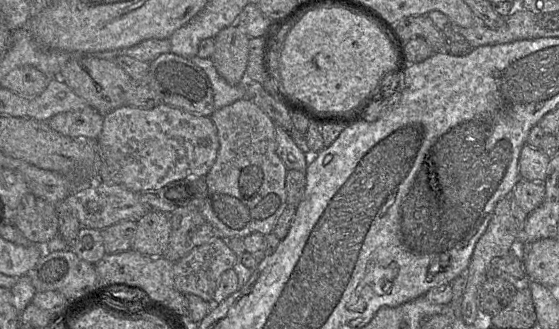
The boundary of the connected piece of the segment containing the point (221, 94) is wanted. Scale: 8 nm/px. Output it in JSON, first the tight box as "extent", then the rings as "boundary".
{"extent":[190,55,246,110],"boundary":[[[196,55],[190,59],[206,73],[211,83],[215,110],[246,98],[245,82],[234,86],[227,83],[218,73],[211,58],[201,58]]]}

